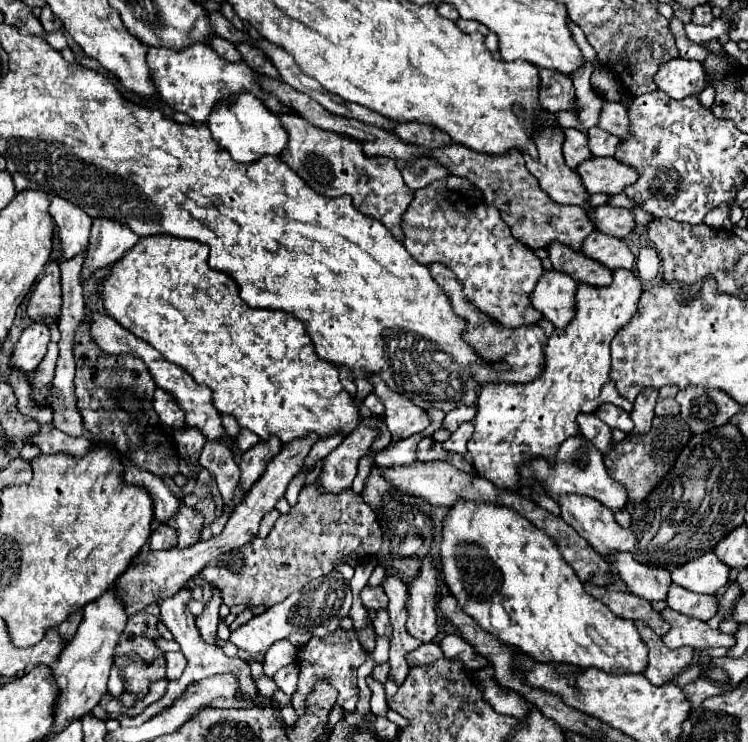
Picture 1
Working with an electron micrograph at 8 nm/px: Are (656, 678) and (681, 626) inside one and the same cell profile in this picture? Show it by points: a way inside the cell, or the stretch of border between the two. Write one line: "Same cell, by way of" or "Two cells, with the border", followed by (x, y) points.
Two cells, with the border (661, 637), (661, 639), (664, 641), (664, 644), (672, 650), (683, 647), (690, 647), (694, 649)

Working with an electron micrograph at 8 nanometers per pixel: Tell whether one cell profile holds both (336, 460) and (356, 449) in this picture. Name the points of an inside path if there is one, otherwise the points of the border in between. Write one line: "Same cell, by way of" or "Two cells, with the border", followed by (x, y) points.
Same cell, by way of (346, 451)

